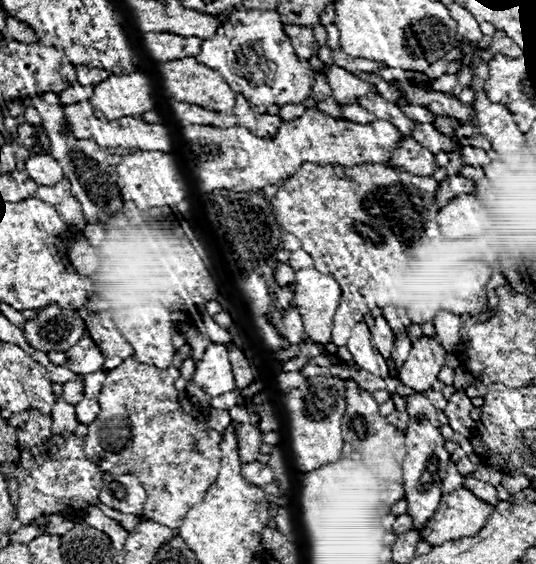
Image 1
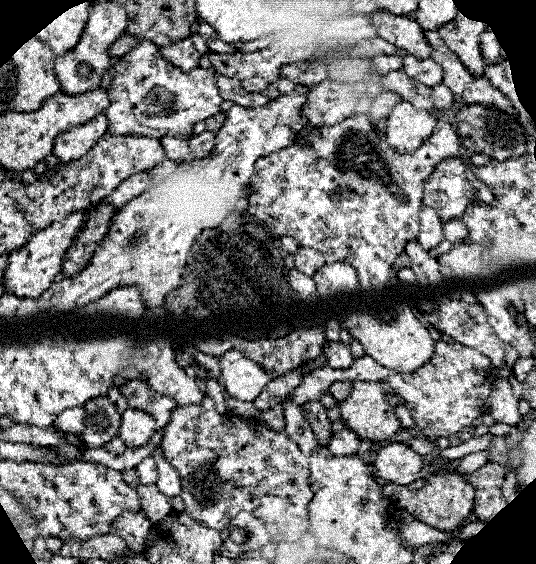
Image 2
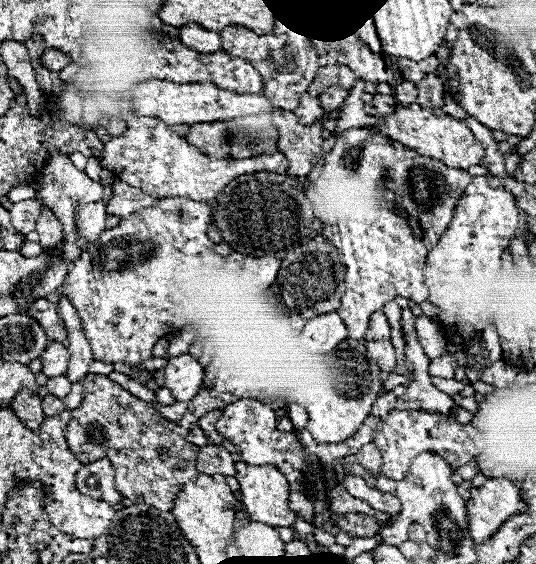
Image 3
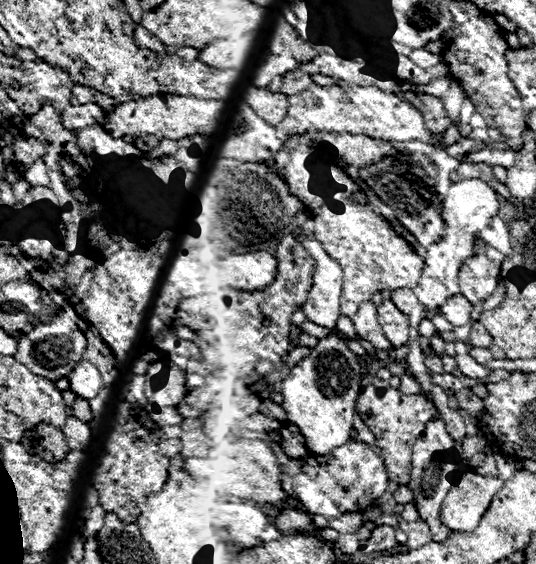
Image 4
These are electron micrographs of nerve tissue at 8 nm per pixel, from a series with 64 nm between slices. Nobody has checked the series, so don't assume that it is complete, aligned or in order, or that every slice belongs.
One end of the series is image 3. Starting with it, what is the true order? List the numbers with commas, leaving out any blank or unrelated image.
3, 4, 1, 2

